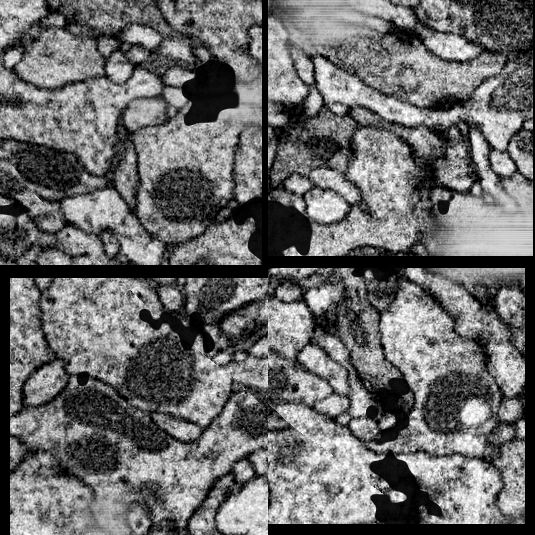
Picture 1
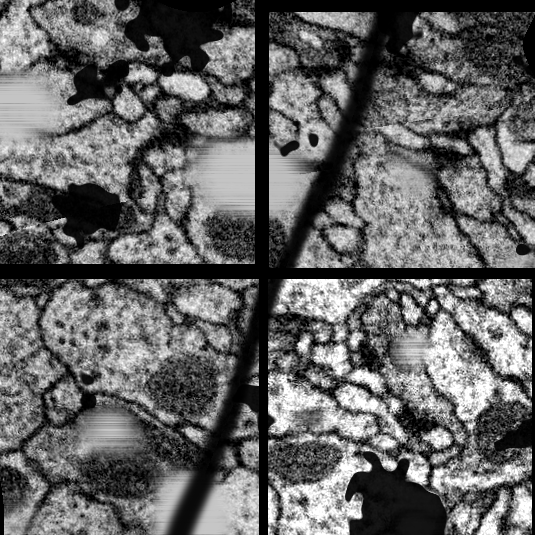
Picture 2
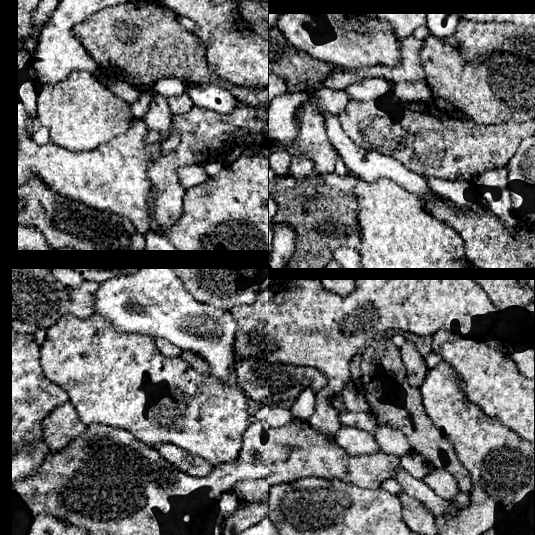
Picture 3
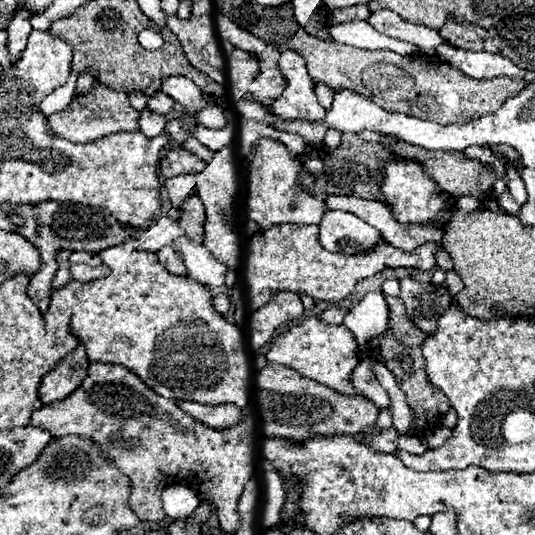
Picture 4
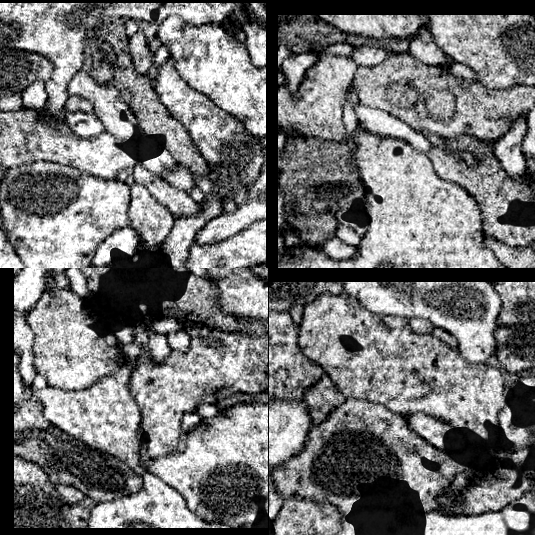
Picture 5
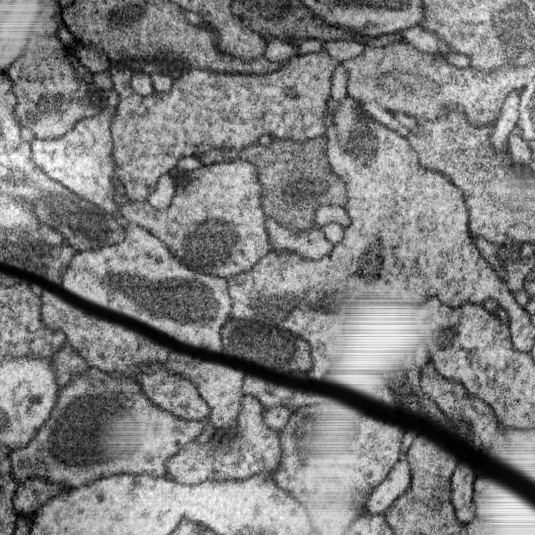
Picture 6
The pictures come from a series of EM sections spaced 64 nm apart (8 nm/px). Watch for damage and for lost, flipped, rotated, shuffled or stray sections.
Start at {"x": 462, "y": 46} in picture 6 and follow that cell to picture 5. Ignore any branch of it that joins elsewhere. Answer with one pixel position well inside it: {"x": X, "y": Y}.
{"x": 507, "y": 48}

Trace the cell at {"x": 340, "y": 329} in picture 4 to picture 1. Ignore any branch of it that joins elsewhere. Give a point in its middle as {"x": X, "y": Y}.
{"x": 288, "y": 328}

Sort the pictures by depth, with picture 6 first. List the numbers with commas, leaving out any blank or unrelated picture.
6, 5, 3, 2, 1, 4

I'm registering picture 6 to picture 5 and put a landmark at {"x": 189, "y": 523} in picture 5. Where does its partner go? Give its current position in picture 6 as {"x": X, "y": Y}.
{"x": 170, "y": 276}

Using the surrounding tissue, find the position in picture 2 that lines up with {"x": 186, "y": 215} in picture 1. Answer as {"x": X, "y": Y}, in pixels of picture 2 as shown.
{"x": 245, "y": 250}

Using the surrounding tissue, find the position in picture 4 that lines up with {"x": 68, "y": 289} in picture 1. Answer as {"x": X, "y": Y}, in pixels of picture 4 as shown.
{"x": 65, "y": 305}

